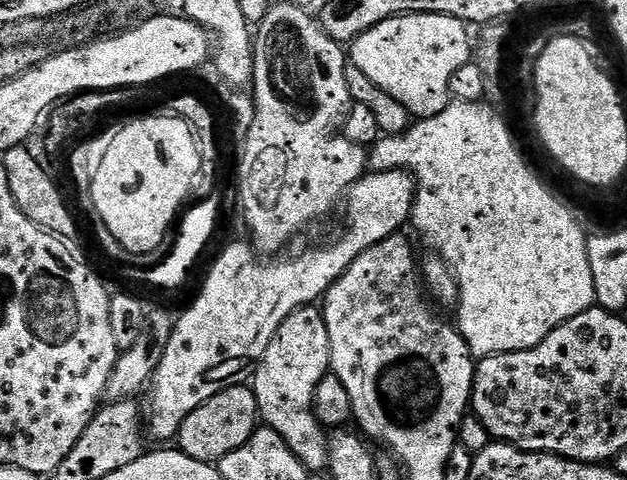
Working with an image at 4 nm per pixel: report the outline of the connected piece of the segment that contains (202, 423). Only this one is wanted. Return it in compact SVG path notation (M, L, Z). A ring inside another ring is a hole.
M250 384L234 385L201 403L181 423L177 438L180 453L189 455L189 459L217 463L229 451L237 451L254 435L260 424L259 404L255 398L255 390Z

